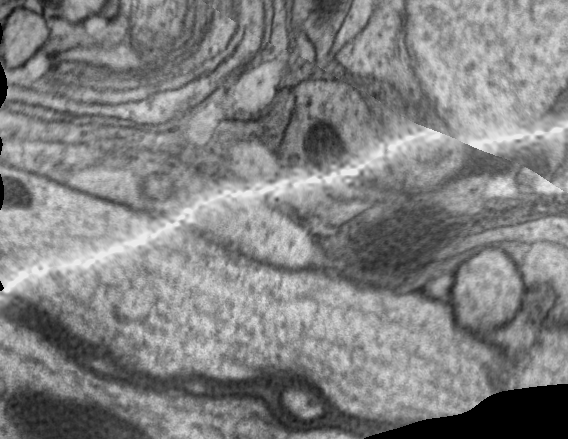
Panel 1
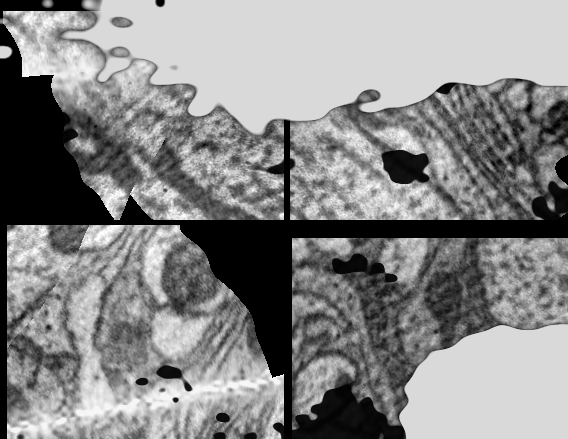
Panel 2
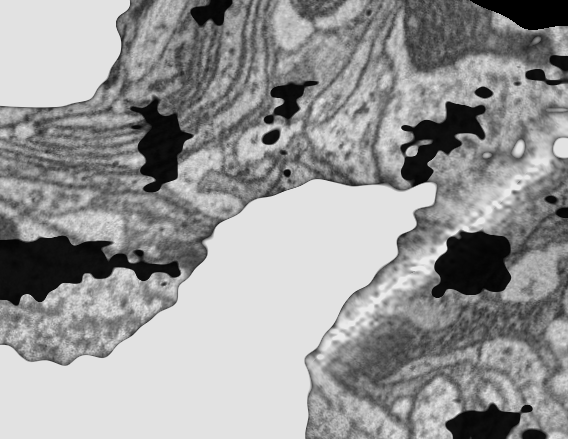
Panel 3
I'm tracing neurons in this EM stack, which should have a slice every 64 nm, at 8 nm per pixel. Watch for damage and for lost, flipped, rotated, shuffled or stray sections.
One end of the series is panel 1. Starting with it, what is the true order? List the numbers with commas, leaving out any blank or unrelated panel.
1, 3, 2

